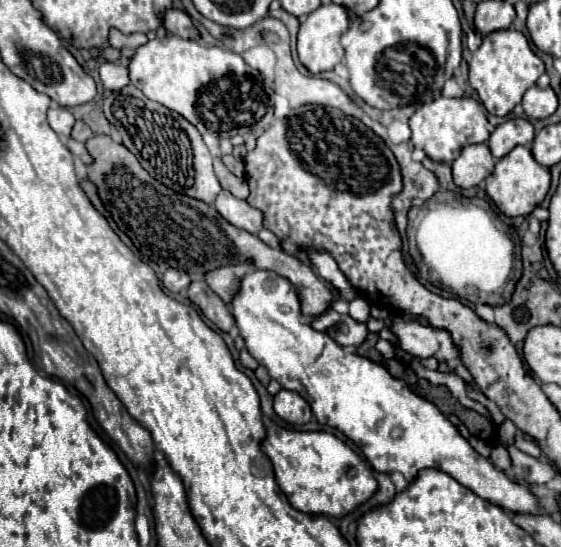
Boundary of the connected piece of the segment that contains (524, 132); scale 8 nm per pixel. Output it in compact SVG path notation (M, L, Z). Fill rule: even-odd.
M512 118L496 126L490 136L490 152L496 158L504 158L514 146L530 146L534 140L534 126L524 118Z

